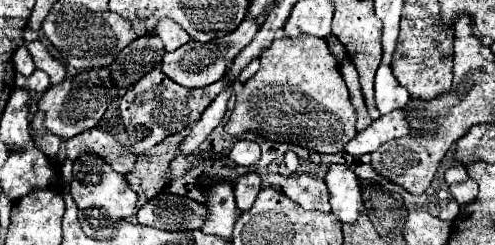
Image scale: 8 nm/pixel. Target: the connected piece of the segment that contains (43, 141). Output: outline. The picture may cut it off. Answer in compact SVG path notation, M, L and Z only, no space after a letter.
M35 113L35 121L33 121L33 129L37 131L37 147L45 153L45 155L57 155L59 153L59 145L61 145L61 137L57 135L51 135L47 133L47 129L43 127L43 119L45 119L45 113Z

